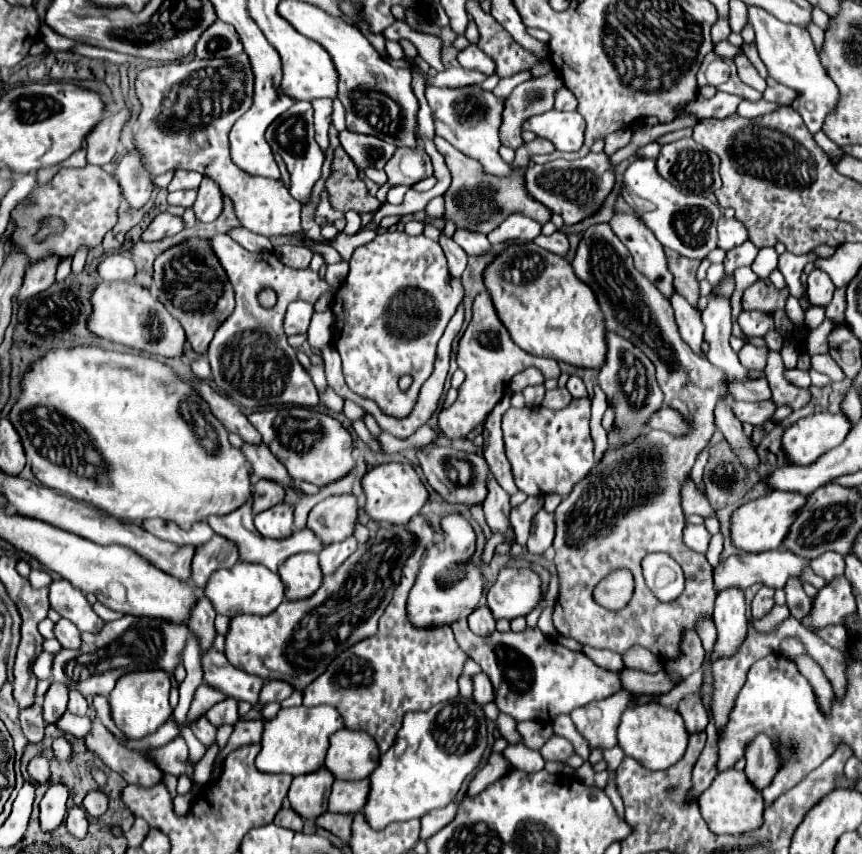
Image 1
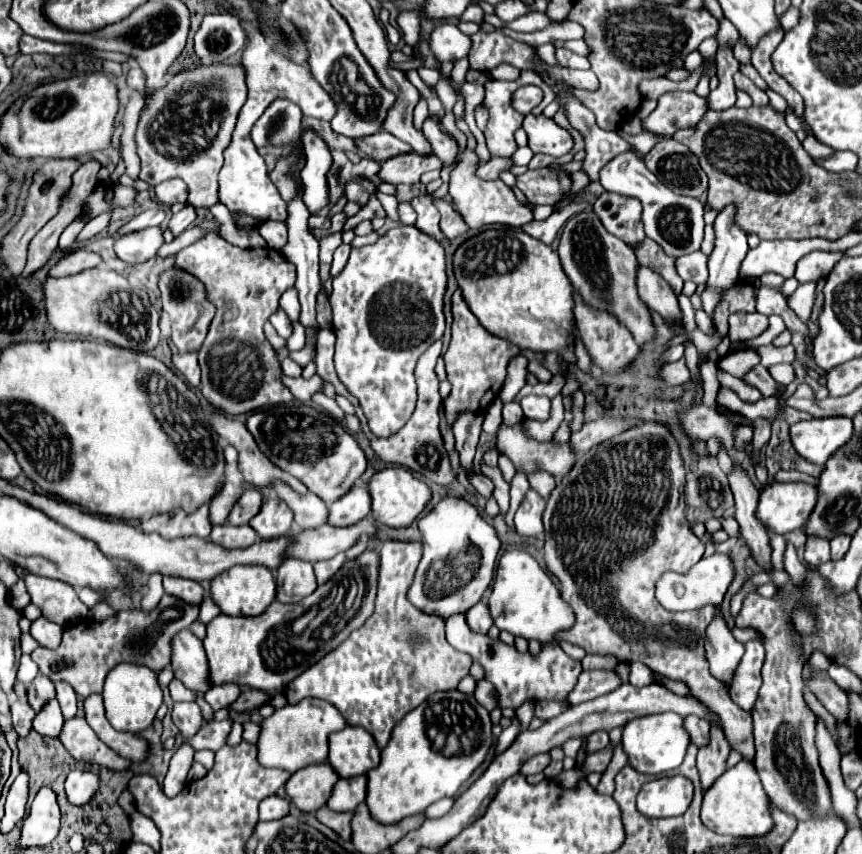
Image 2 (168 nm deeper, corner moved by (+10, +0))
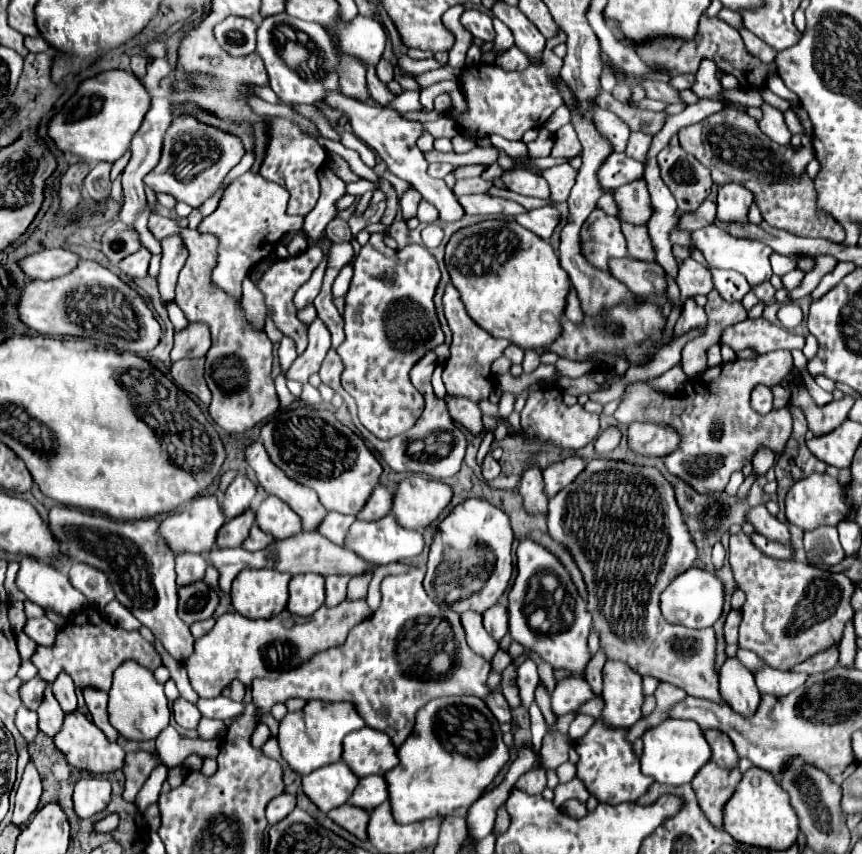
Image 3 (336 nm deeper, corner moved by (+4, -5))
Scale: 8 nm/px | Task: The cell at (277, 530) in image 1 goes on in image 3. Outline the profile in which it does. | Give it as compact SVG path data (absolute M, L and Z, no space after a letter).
M273 495L265 497L263 503L255 509L255 515L257 515L257 525L275 539L287 539L303 531L299 515L279 497Z

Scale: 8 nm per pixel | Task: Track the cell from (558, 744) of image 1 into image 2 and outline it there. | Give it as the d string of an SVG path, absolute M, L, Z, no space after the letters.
M545 752L545 754L537 754L533 758L529 758L523 766L521 766L521 774L535 774L535 772L541 772L547 764L551 762L551 756Z

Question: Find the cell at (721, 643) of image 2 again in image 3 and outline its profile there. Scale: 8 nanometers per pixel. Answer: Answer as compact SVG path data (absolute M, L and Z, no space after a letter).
M735 657L725 659L723 667L721 667L721 677L719 677L719 691L721 697L727 701L727 705L743 715L743 717L751 717L755 715L757 707L759 707L759 689L755 685L755 677L751 675L751 671L737 661Z

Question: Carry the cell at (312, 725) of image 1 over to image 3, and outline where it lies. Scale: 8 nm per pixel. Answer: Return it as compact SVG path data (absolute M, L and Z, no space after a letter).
M309 701L301 711L287 713L279 725L279 747L283 759L299 775L307 775L319 767L341 761L343 737L351 731L365 727L363 717L357 713L357 707L351 701Z

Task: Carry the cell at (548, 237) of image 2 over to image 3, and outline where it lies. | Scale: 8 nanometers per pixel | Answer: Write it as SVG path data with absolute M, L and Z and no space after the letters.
M545 205L539 209L531 209L527 213L521 213L515 219L519 225L523 225L525 229L531 229L535 235L547 241L559 223L559 211L555 207Z

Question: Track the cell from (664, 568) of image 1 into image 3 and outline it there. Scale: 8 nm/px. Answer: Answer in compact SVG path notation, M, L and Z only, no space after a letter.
M691 567L685 573L677 575L677 579L673 579L673 583L669 583L669 587L661 593L659 609L667 623L683 625L689 629L711 627L719 619L723 609L723 583L713 573Z

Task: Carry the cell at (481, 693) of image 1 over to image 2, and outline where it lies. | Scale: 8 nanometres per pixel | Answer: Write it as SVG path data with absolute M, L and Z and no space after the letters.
M479 680L479 682L477 682L477 688L475 688L473 696L475 696L475 700L477 700L481 706L485 706L487 710L493 710L493 708L497 706L497 702L495 702L495 688L493 688L491 682L487 682L487 680Z

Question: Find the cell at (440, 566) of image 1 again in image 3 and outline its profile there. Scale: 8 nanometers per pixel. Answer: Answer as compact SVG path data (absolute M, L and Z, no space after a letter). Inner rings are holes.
M467 499L457 505L439 525L439 531L429 549L425 591L445 609L463 611L487 611L509 587L513 575L513 529L507 513L483 499ZM465 527L467 535L461 535Z

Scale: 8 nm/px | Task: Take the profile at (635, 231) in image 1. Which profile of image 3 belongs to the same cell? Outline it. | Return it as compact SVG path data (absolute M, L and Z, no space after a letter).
M635 179L635 181L615 189L613 197L615 197L615 201L621 207L621 215L619 215L621 219L629 219L629 223L647 223L649 221L649 217L651 217L651 199L649 199L649 191L647 191L645 179Z

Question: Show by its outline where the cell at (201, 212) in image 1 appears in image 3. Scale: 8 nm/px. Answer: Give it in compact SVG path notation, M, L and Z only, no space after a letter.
M177 237L163 239L161 245L163 245L163 255L161 255L161 271L159 271L157 283L159 283L161 303L167 305L173 299L177 275L179 275L181 267L185 265L187 251L185 251L185 245Z

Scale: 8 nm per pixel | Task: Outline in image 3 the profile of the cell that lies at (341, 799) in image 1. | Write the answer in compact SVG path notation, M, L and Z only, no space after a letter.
M369 775L369 777L361 779L361 783L357 785L357 791L353 791L349 803L357 805L357 807L365 807L365 811L373 811L387 799L389 799L389 791L387 791L385 777Z

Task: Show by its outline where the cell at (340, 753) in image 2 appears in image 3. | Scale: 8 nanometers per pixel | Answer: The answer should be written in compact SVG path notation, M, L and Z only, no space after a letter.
M363 727L361 731L345 737L343 761L349 765L349 769L353 769L355 775L367 777L387 773L399 763L399 757L389 735Z

